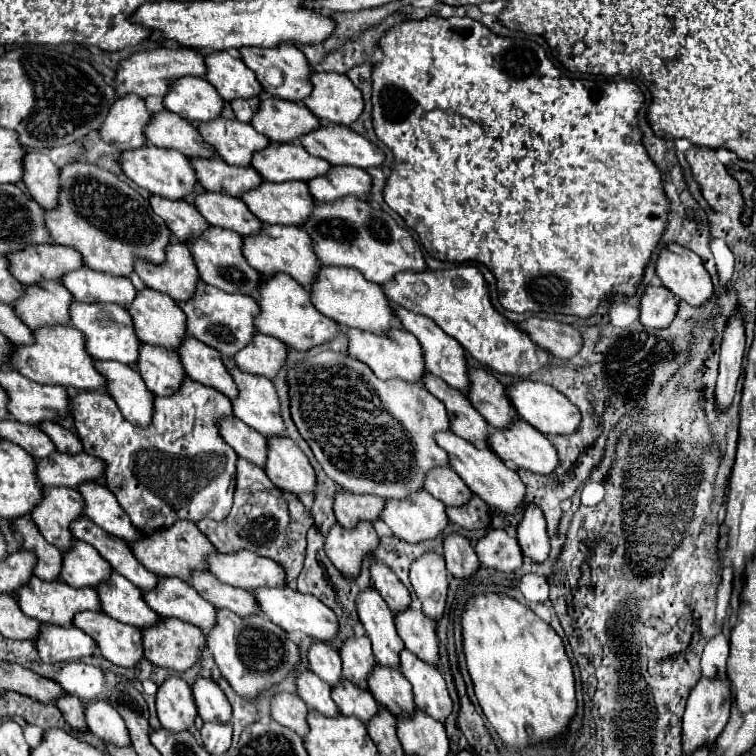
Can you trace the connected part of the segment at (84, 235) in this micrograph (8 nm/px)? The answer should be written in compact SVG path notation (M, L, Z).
M89 161L63 165L59 179L59 207L45 209L47 231L55 243L77 249L83 255L85 267L125 277L133 271L137 259L149 263L165 261L169 229L165 221L153 213L149 201L129 187L129 183Z

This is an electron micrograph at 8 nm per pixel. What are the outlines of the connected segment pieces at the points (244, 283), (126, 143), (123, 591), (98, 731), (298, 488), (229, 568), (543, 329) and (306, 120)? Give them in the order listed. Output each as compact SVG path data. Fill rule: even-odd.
M207 227L199 237L193 237L187 241L189 251L195 259L195 267L199 271L199 279L207 285L219 287L227 293L243 293L243 295L251 295L257 299L257 289L261 283L261 275L243 259L241 253L241 245L243 245L243 237L237 235L235 231L227 231L221 227Z
M127 95L111 105L107 119L97 131L105 143L115 145L119 151L139 149L149 143L143 135L143 127L149 117L151 113L145 109L145 101L135 95Z
M111 573L111 579L99 583L95 591L99 591L99 599L103 599L103 613L111 619L139 629L151 627L159 619L159 615L143 601L143 593L119 573Z
M107 701L85 705L85 723L87 723L87 729L95 733L99 739L115 743L119 747L131 745L123 719Z
M283 435L267 437L267 477L281 489L295 495L315 491L315 471L305 453Z
M215 551L209 561L209 573L221 579L227 585L241 589L255 587L285 587L285 571L279 563L271 563L271 559L261 557L251 551L235 551L221 553Z
M529 317L527 321L521 321L517 325L521 331L525 331L531 337L531 341L539 349L559 359L573 357L581 349L581 343L583 343L577 329L573 329L571 325L551 321L551 319Z
M267 97L261 99L259 111L255 111L255 119L251 119L251 127L271 143L291 143L319 127L319 119L307 111L305 105Z

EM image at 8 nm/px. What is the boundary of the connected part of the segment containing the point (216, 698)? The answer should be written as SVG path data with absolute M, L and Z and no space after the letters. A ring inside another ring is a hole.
M197 677L191 685L193 689L193 701L197 707L197 713L203 721L219 721L229 723L231 719L231 705L227 703L227 697L223 695L221 687L205 677Z

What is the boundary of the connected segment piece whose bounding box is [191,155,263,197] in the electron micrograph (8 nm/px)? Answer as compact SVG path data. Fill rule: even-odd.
M217 155L209 159L191 159L191 167L195 167L195 177L205 191L221 191L233 197L243 195L263 181L253 167L231 167Z

